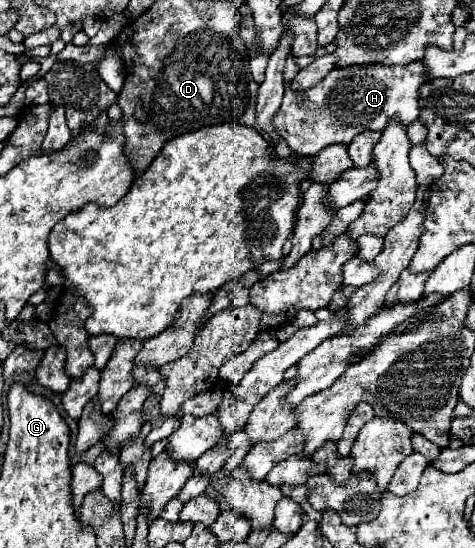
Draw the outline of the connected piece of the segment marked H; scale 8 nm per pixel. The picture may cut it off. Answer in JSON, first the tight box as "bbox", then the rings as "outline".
{"bbox":[273,57,429,155],"outline":[[[287,57],[287,65],[283,69],[285,97],[279,113],[273,117],[273,125],[287,141],[289,149],[299,155],[315,155],[333,143],[349,143],[365,129],[383,131],[387,121],[395,115],[399,115],[403,123],[415,121],[419,117],[419,85],[429,81],[421,61],[403,67],[349,65],[331,71],[321,83],[307,91],[293,91],[289,83],[297,71],[299,67],[295,57]]]}

